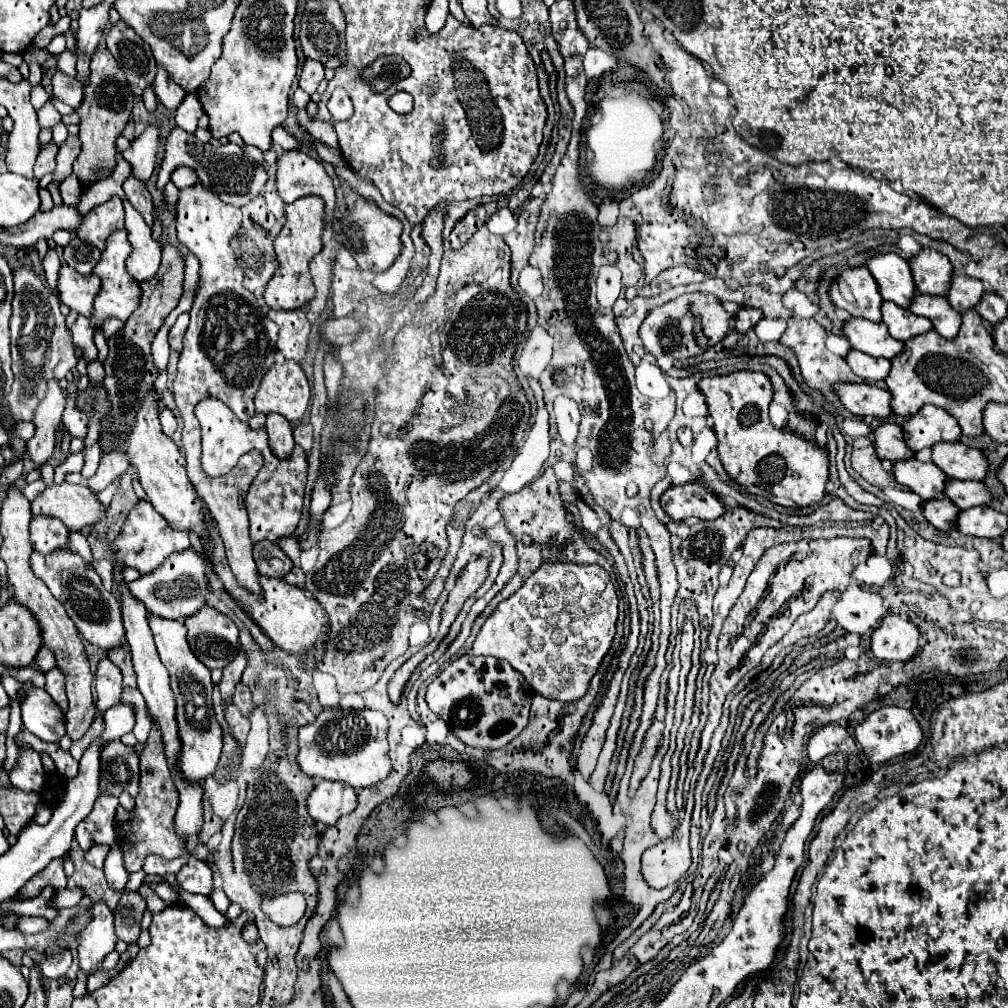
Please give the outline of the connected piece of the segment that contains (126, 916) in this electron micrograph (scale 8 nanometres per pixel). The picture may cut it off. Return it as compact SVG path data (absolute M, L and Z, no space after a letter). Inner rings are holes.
M122 892L122 898L114 910L114 928L118 940L134 944L140 936L140 920L146 910L146 902L136 892Z

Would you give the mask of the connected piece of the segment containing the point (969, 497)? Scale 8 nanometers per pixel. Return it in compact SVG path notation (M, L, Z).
M948 480L946 496L960 508L968 510L974 506L988 506L992 502L992 494L982 482L960 482L960 480Z

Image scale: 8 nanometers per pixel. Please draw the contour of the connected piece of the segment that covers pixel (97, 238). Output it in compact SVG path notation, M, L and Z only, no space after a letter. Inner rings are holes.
M114 196L106 204L100 204L92 212L86 214L84 228L80 228L80 232L76 232L76 236L92 242L100 250L104 250L106 238L114 230L120 230L120 228L124 228L124 208L122 208L122 200L118 196Z

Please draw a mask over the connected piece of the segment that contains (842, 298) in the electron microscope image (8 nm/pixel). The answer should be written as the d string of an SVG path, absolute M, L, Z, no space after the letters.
M866 266L844 270L830 288L830 298L836 308L844 308L856 318L866 318L870 322L882 322L882 296L876 288L874 276Z

